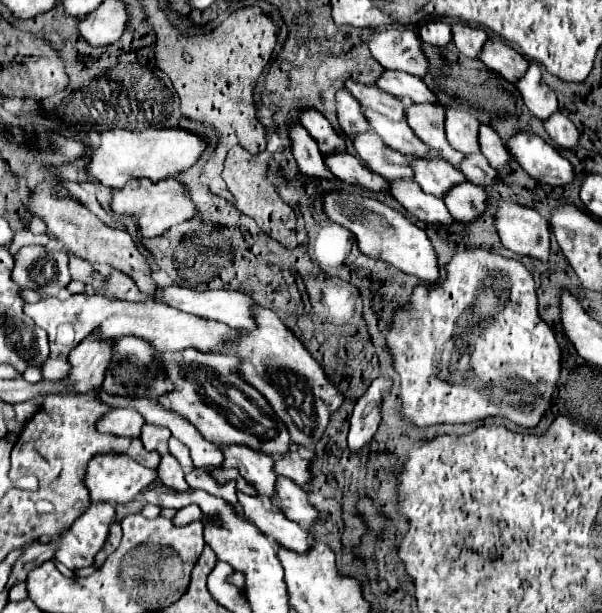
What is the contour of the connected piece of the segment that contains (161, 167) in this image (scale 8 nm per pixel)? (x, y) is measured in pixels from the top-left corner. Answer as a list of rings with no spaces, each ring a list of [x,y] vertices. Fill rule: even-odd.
[[[101,129],[101,141],[91,149],[85,173],[97,183],[121,189],[131,179],[159,181],[163,177],[175,175],[177,171],[189,169],[199,155],[205,151],[205,141],[183,129],[145,129],[145,131],[125,131],[125,129]]]

